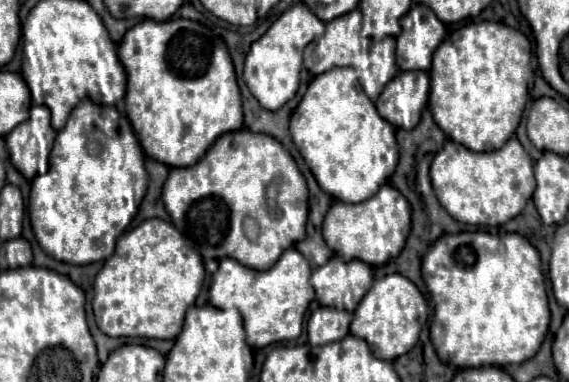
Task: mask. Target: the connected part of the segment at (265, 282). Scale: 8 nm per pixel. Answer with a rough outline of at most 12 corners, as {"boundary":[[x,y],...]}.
{"boundary":[[287,249],[267,271],[223,259],[209,303],[239,309],[247,343],[297,339],[315,297]]}

